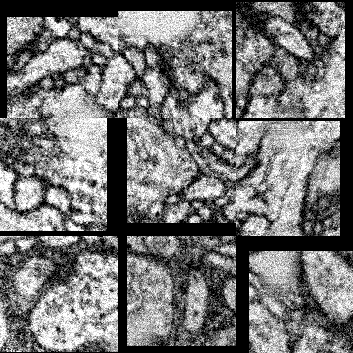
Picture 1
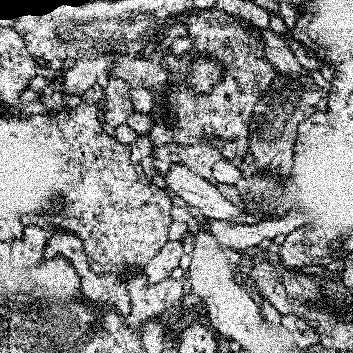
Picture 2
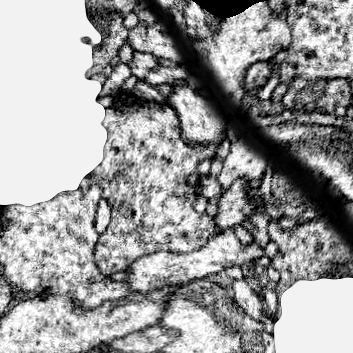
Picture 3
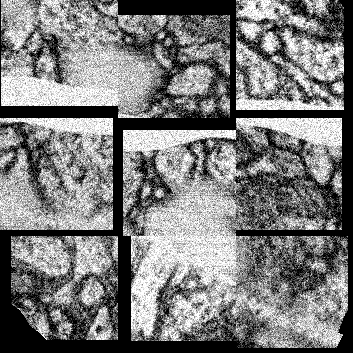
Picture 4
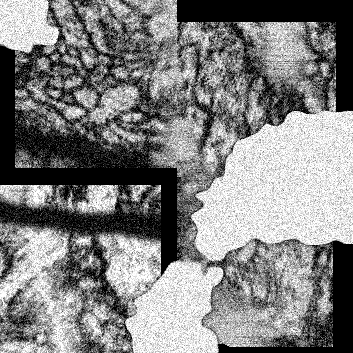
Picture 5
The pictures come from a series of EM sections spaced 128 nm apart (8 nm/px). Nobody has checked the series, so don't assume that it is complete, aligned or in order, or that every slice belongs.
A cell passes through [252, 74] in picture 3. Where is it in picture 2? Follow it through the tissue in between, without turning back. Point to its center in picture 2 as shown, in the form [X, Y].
[278, 50]

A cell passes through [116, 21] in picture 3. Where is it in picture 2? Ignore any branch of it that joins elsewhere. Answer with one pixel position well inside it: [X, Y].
[8, 64]

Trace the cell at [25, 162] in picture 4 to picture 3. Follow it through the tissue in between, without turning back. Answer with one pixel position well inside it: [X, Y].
[164, 270]

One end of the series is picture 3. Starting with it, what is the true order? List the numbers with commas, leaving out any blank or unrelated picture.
3, 4, 2, 1, 5

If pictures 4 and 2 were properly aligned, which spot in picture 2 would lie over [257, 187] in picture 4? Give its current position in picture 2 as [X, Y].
[257, 124]

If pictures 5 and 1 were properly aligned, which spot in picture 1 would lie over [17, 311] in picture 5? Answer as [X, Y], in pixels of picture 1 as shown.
[217, 302]

